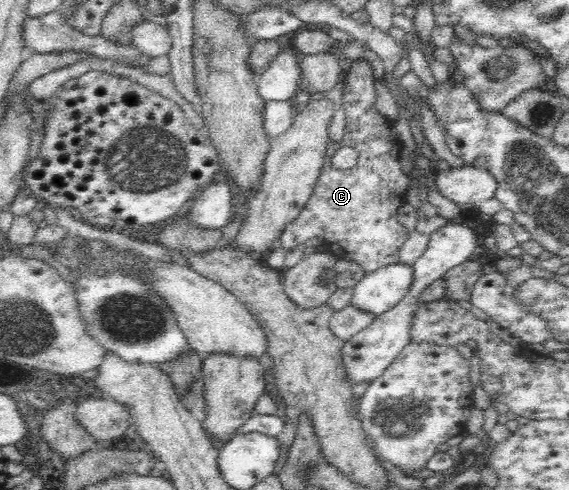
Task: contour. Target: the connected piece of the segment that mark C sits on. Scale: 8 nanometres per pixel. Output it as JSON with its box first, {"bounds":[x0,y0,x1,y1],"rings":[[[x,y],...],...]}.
{"bounds":[277,60,409,273],"rings":[[[356,60],[345,64],[345,66],[346,77],[342,108],[346,115],[346,124],[343,142],[339,145],[348,144],[354,148],[358,152],[357,163],[354,167],[344,170],[332,167],[330,159],[339,145],[330,140],[310,198],[306,201],[300,214],[286,225],[277,245],[289,251],[296,248],[298,244],[305,244],[308,239],[322,238],[327,251],[333,253],[338,260],[352,260],[357,262],[364,272],[371,273],[383,266],[400,263],[400,248],[409,234],[398,221],[396,210],[405,202],[409,179],[402,171],[400,163],[397,162],[403,143],[398,138],[398,133],[392,126],[392,122],[382,116],[375,107],[377,101],[375,80],[370,65],[364,60]]]}

